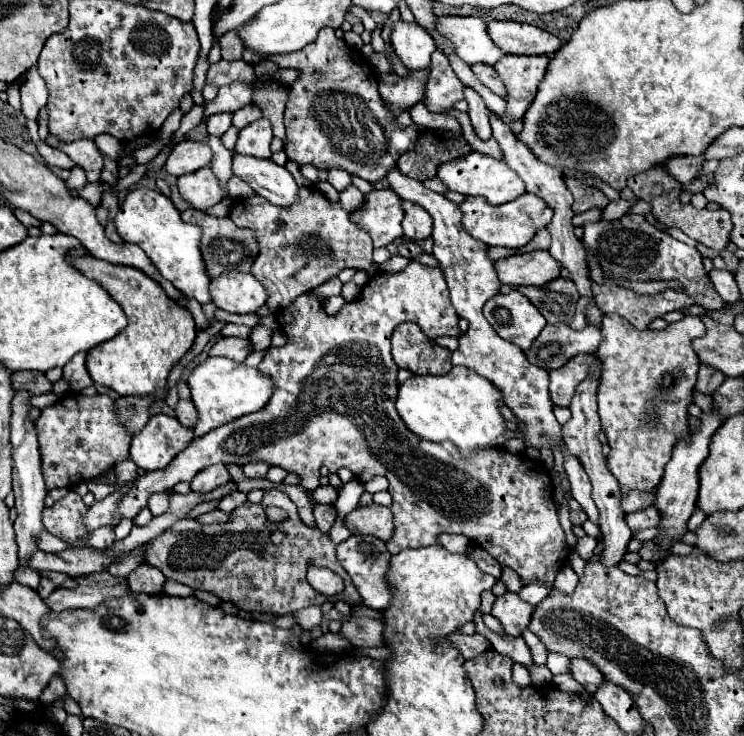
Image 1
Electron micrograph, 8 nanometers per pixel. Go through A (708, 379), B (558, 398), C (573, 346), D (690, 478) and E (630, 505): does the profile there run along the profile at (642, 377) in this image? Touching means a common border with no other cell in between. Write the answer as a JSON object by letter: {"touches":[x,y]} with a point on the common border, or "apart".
{"A":{"touches":[696,376]},"B":{"touches":[599,360]},"C":{"touches":[600,340]},"D":{"touches":[671,455]},"E":{"touches":[638,492]}}

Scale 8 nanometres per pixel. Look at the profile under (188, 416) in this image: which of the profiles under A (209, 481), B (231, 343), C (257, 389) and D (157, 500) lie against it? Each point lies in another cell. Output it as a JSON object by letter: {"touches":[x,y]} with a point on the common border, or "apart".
{"A":"apart","B":"apart","C":{"touches":[192,404]},"D":"apart"}

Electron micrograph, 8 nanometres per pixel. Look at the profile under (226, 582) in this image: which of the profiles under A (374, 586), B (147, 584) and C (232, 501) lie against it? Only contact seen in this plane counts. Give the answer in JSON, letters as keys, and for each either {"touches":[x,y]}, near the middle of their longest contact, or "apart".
{"A":{"touches":[344,569]},"B":{"touches":[157,568]},"C":{"touches":[238,506]}}

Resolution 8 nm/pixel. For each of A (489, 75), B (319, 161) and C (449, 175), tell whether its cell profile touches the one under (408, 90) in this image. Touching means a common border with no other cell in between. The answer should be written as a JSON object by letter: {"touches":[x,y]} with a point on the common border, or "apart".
{"A":"apart","B":{"touches":[380,98]},"C":"apart"}

